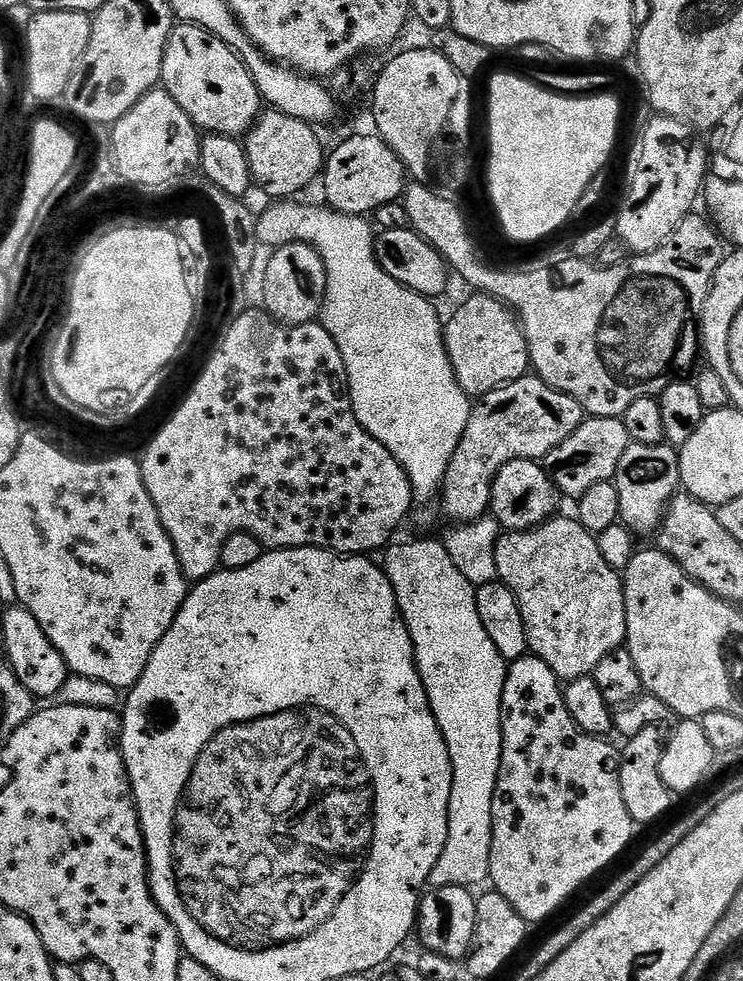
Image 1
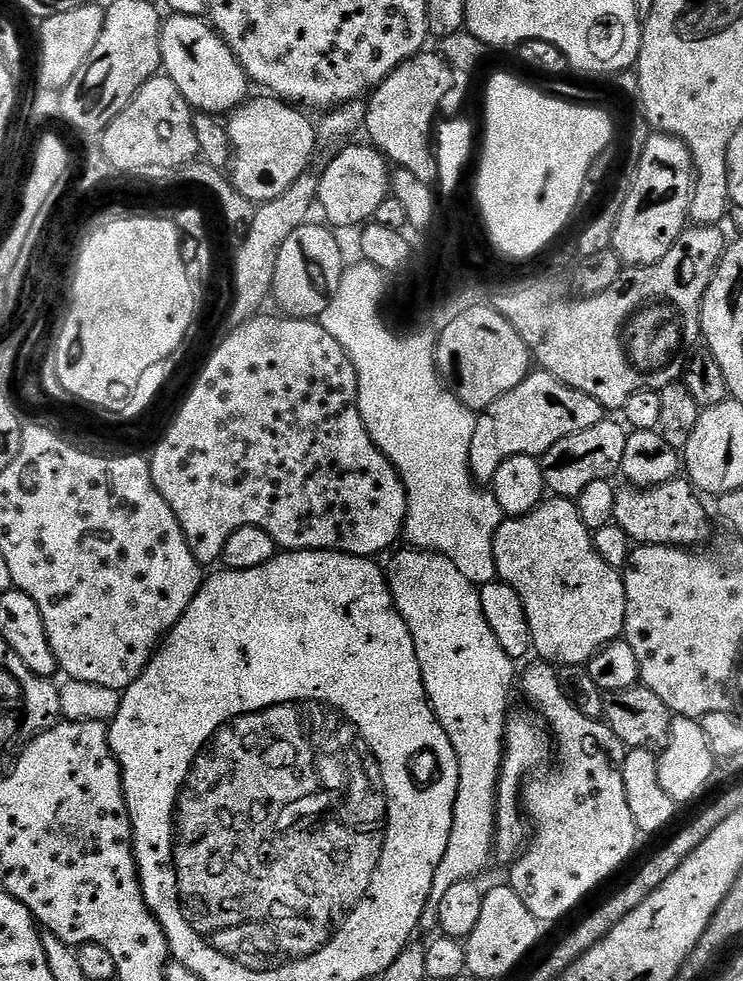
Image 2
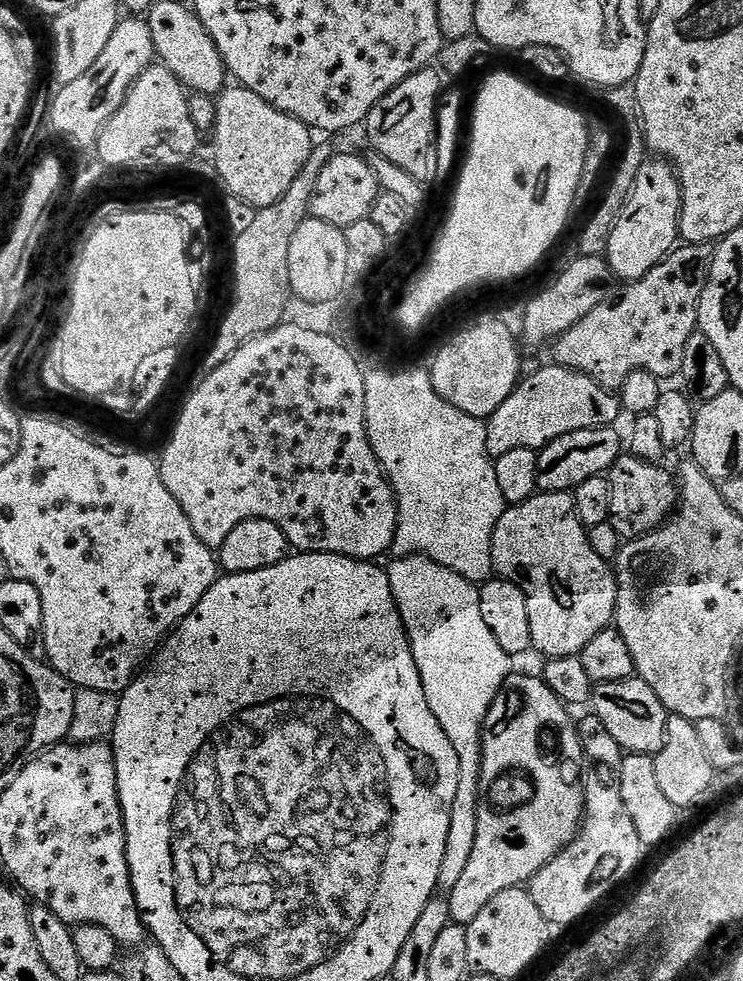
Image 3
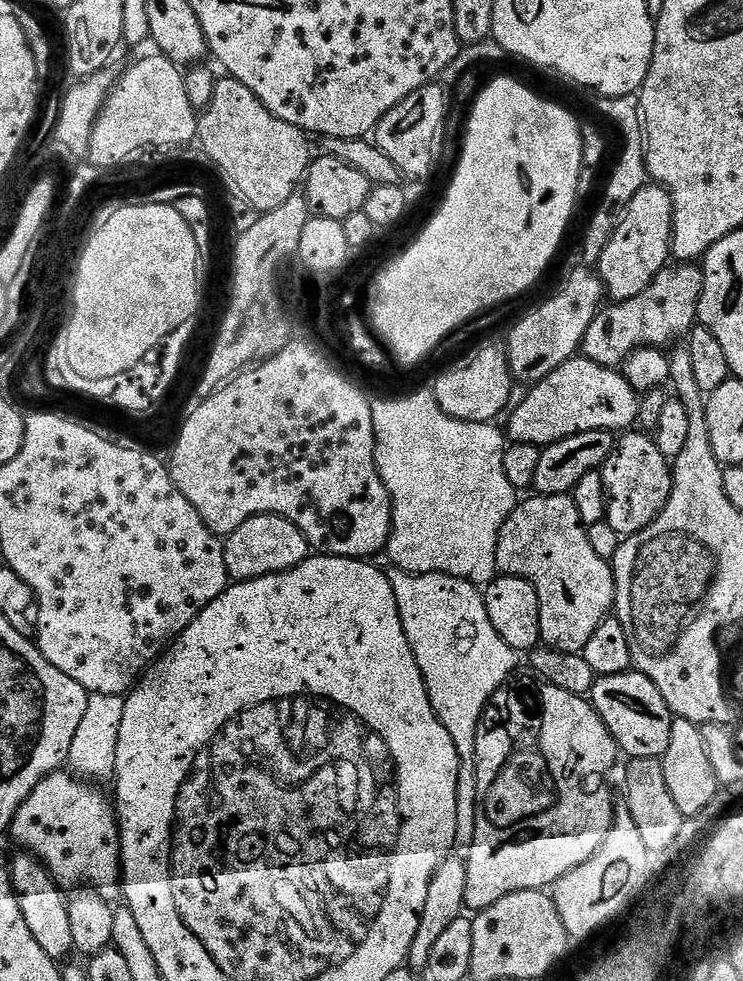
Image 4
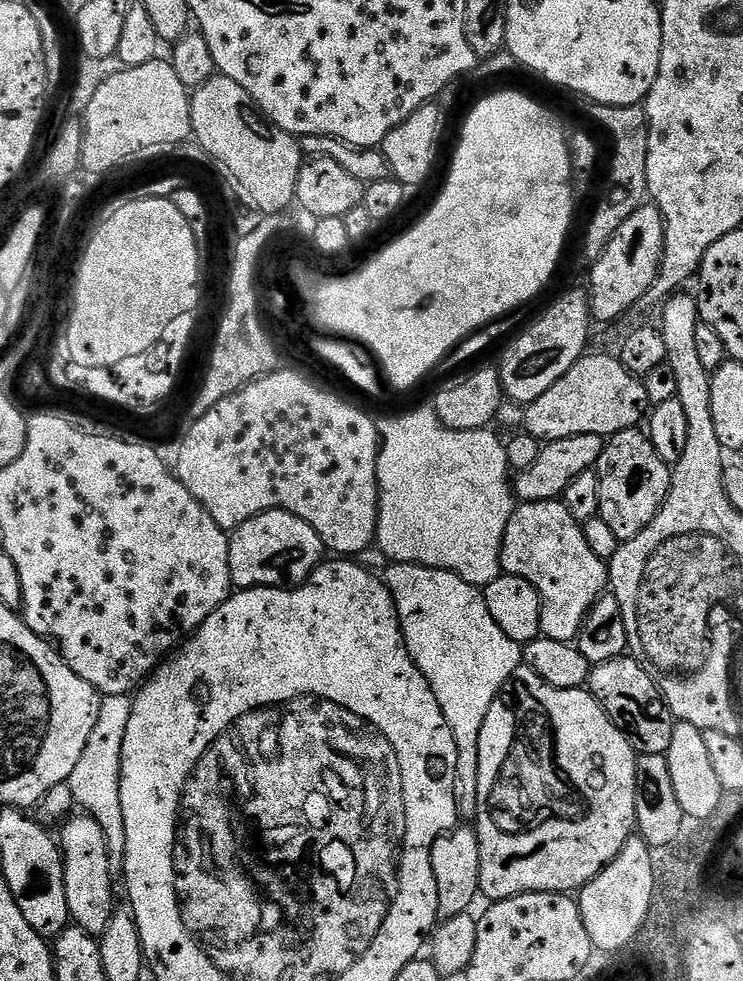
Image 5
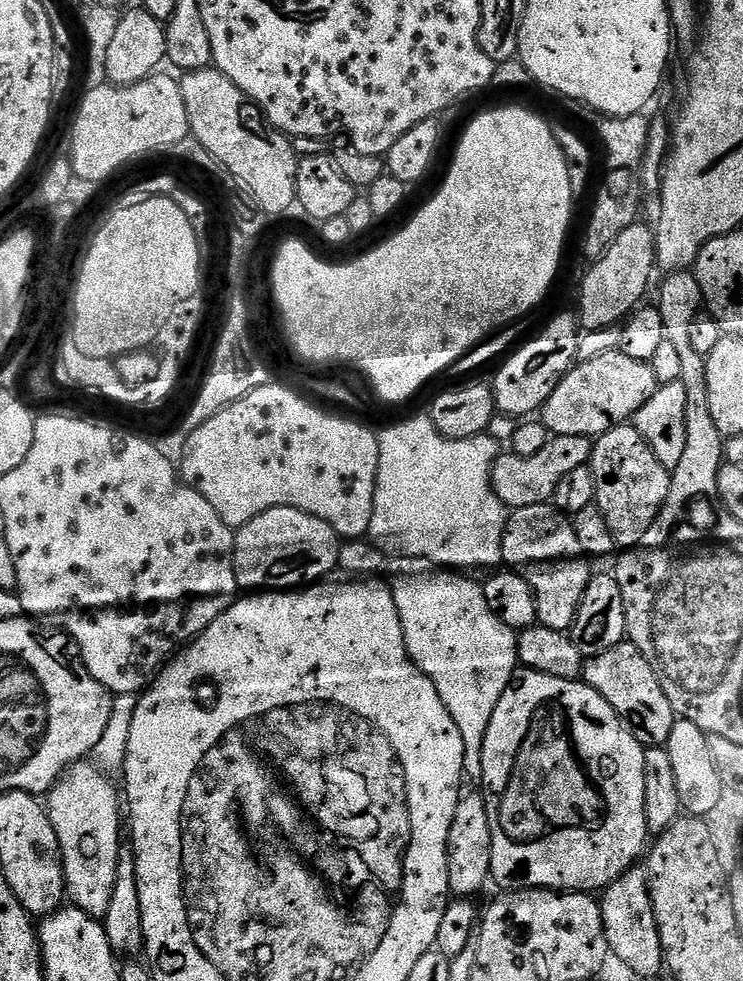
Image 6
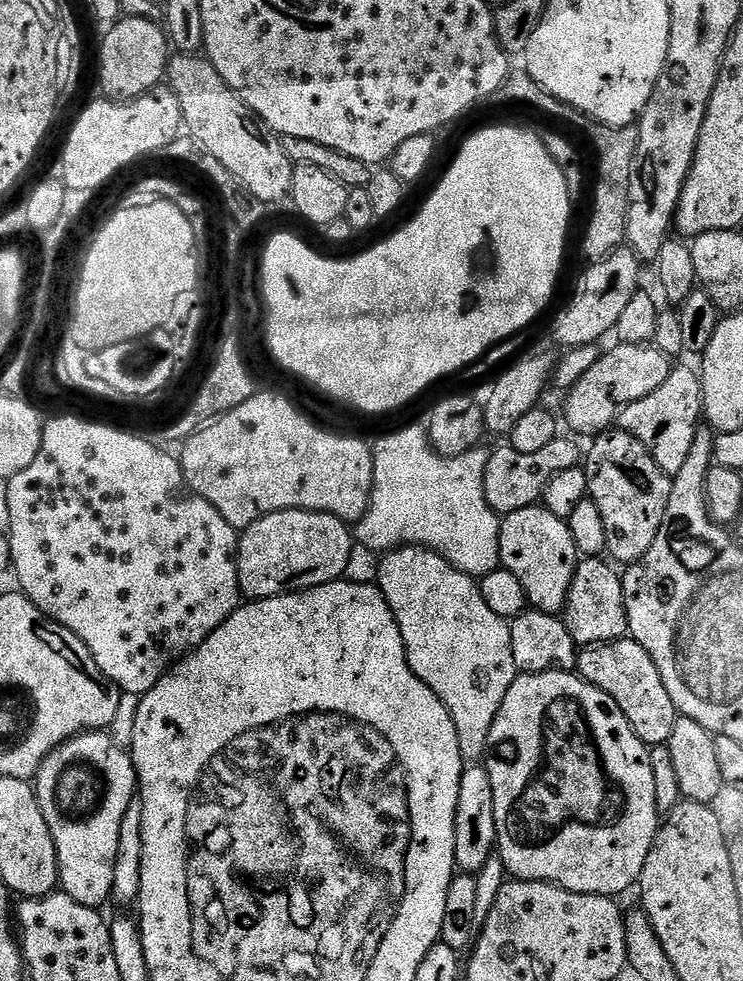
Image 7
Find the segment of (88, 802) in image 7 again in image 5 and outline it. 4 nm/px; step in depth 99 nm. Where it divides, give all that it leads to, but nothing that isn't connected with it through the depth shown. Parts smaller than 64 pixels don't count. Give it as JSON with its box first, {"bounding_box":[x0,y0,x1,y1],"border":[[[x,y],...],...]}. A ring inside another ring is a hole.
{"bounding_box":[58,815,114,938],"border":[[[79,815],[68,818],[73,818],[73,820],[65,819],[64,829],[61,830],[60,836],[58,832],[58,843],[64,858],[64,885],[66,886],[68,915],[75,927],[99,938],[110,926],[114,911],[110,869],[107,862],[107,842],[103,836],[102,827],[92,816]]]}

